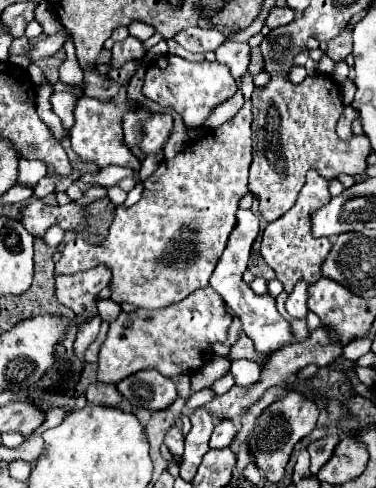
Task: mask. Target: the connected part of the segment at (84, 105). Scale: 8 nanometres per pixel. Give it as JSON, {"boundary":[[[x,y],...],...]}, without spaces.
{"boundary":[[[122,87],[118,91],[118,95],[114,99],[110,99],[108,103],[102,103],[98,99],[90,99],[90,97],[78,99],[78,105],[74,111],[76,123],[70,129],[70,141],[72,141],[72,149],[82,157],[82,161],[92,161],[98,167],[120,165],[120,167],[128,167],[132,171],[140,169],[140,161],[122,143],[122,115],[132,109],[134,109],[134,103],[126,99],[126,87]]]}

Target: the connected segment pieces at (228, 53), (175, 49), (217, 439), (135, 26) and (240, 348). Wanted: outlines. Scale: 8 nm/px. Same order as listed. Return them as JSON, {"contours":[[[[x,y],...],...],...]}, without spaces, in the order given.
{"contours":[[[[224,41],[216,49],[216,61],[222,65],[228,65],[232,77],[238,81],[242,77],[242,73],[248,71],[250,45],[248,43],[236,43],[236,41]]],[[[174,39],[168,41],[168,53],[170,55],[176,55],[176,57],[182,57],[182,59],[188,59],[188,61],[202,61],[204,59],[204,55],[192,55],[182,45],[178,45]]],[[[220,421],[216,427],[214,427],[214,433],[210,437],[210,447],[212,449],[222,449],[222,447],[228,447],[232,443],[236,435],[236,427],[232,421]]],[[[134,21],[134,23],[130,23],[128,31],[130,31],[132,37],[136,37],[136,39],[140,39],[140,41],[146,41],[148,37],[154,35],[154,29],[152,29],[150,25],[142,23],[142,21]]],[[[242,331],[242,335],[238,337],[238,341],[230,347],[230,353],[226,355],[228,361],[234,361],[234,359],[248,359],[248,361],[258,363],[260,367],[264,365],[264,361],[268,361],[268,357],[270,357],[270,353],[266,353],[264,357],[260,357],[260,355],[256,353],[256,349],[254,349],[254,345],[252,345],[252,339],[248,339],[244,331]]]]}

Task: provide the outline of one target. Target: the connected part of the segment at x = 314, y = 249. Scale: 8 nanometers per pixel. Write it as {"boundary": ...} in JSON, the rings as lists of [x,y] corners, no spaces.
{"boundary":[[[308,171],[306,185],[302,187],[302,191],[298,195],[296,205],[286,215],[282,215],[278,221],[268,223],[268,227],[264,229],[260,253],[262,253],[264,261],[274,269],[276,277],[282,281],[286,293],[290,293],[300,279],[304,279],[308,285],[312,285],[322,277],[320,267],[322,267],[322,261],[328,255],[332,245],[326,237],[322,237],[322,239],[312,237],[312,233],[310,233],[310,213],[314,209],[320,209],[328,201],[330,201],[328,181],[322,179],[316,171]]]}

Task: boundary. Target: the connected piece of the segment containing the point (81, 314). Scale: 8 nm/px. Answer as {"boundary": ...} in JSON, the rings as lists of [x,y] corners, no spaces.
{"boundary":[[[98,265],[84,273],[74,275],[54,275],[56,279],[56,301],[70,307],[80,323],[96,317],[98,293],[107,287],[112,276],[106,265]]]}

